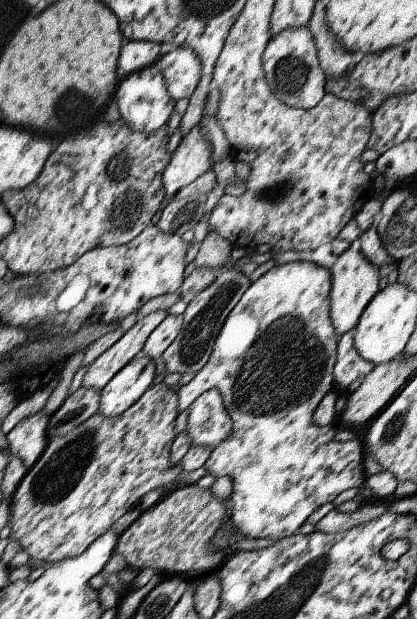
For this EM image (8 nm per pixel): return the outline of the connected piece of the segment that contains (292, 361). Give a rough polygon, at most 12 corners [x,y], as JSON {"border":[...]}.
{"border":[[331,270],[246,288],[179,413],[220,392],[203,466],[229,519],[291,536],[366,481],[364,444],[317,426],[341,336]]}

